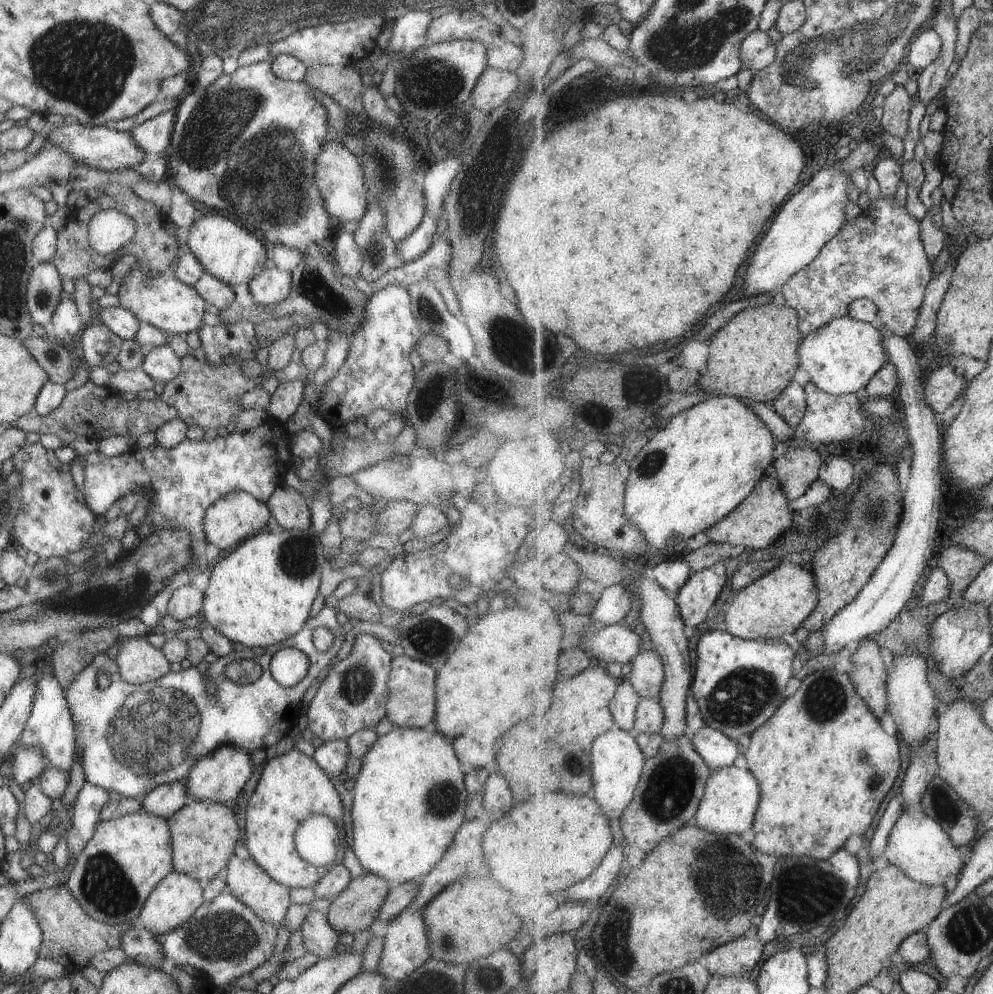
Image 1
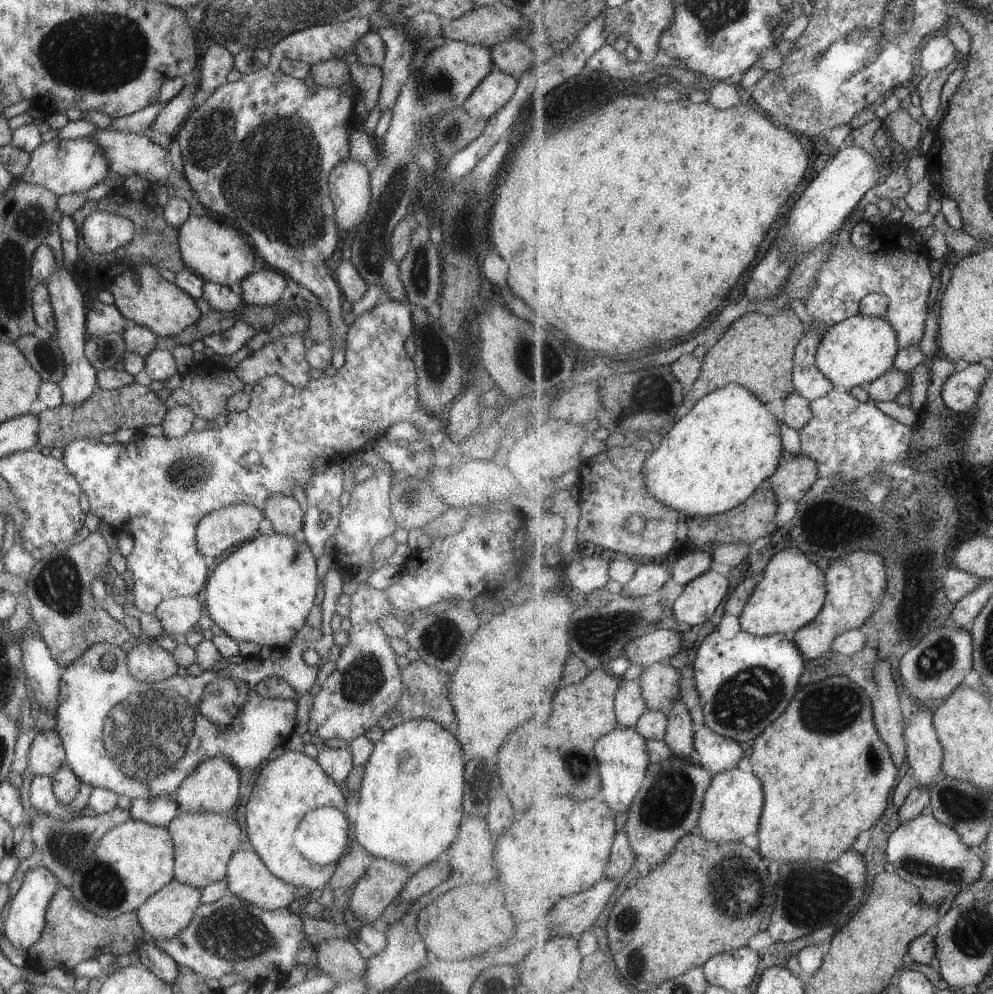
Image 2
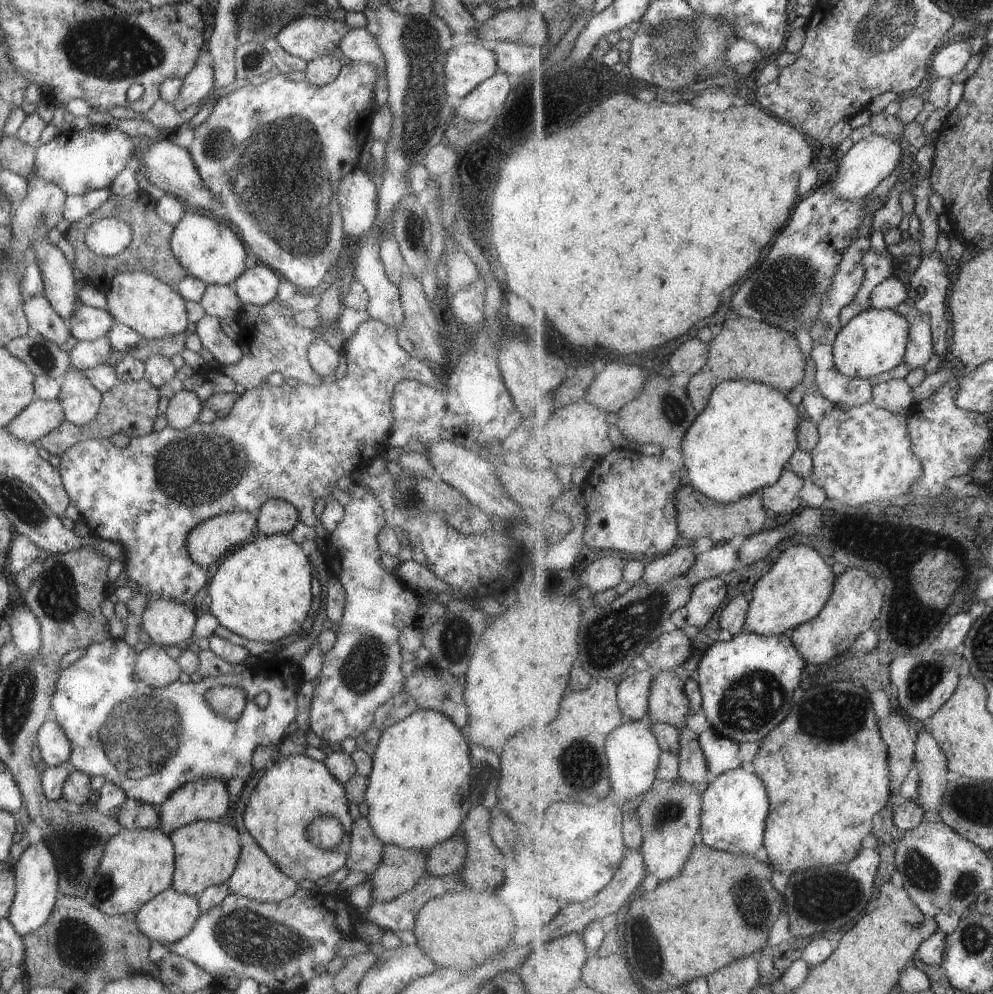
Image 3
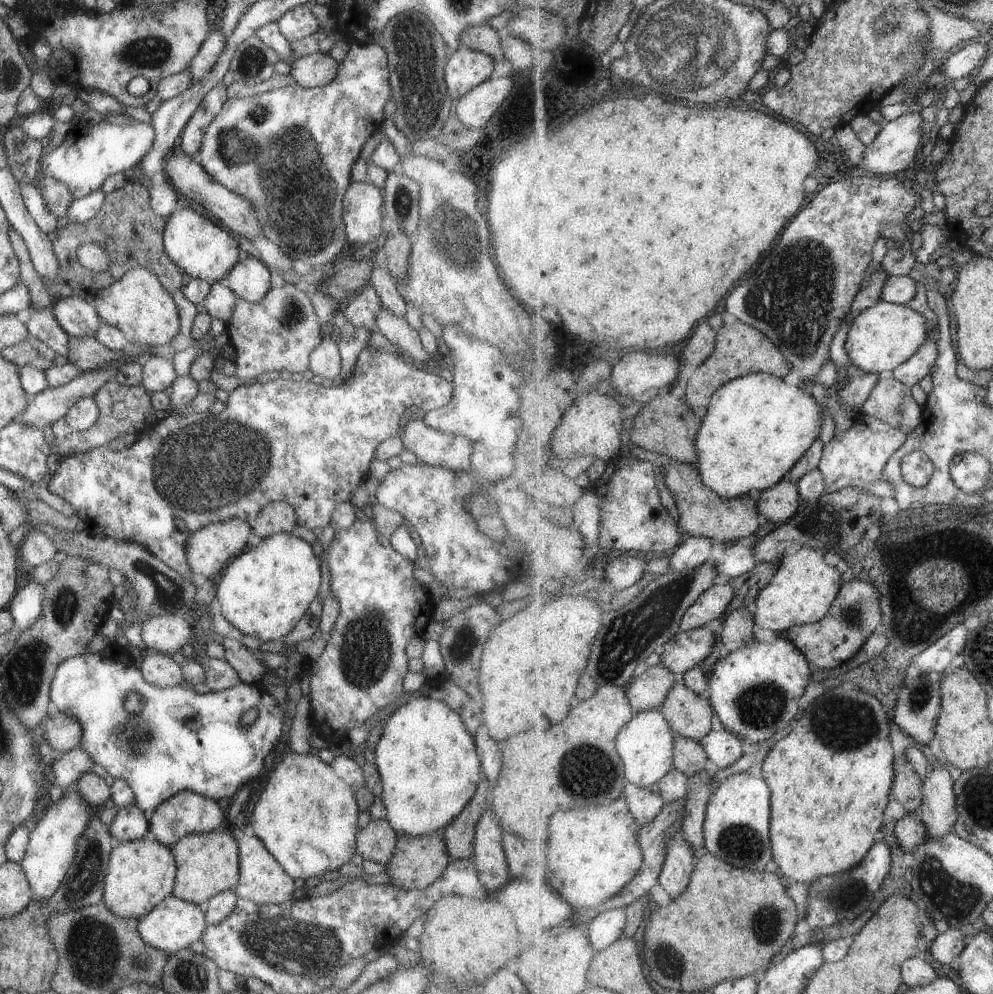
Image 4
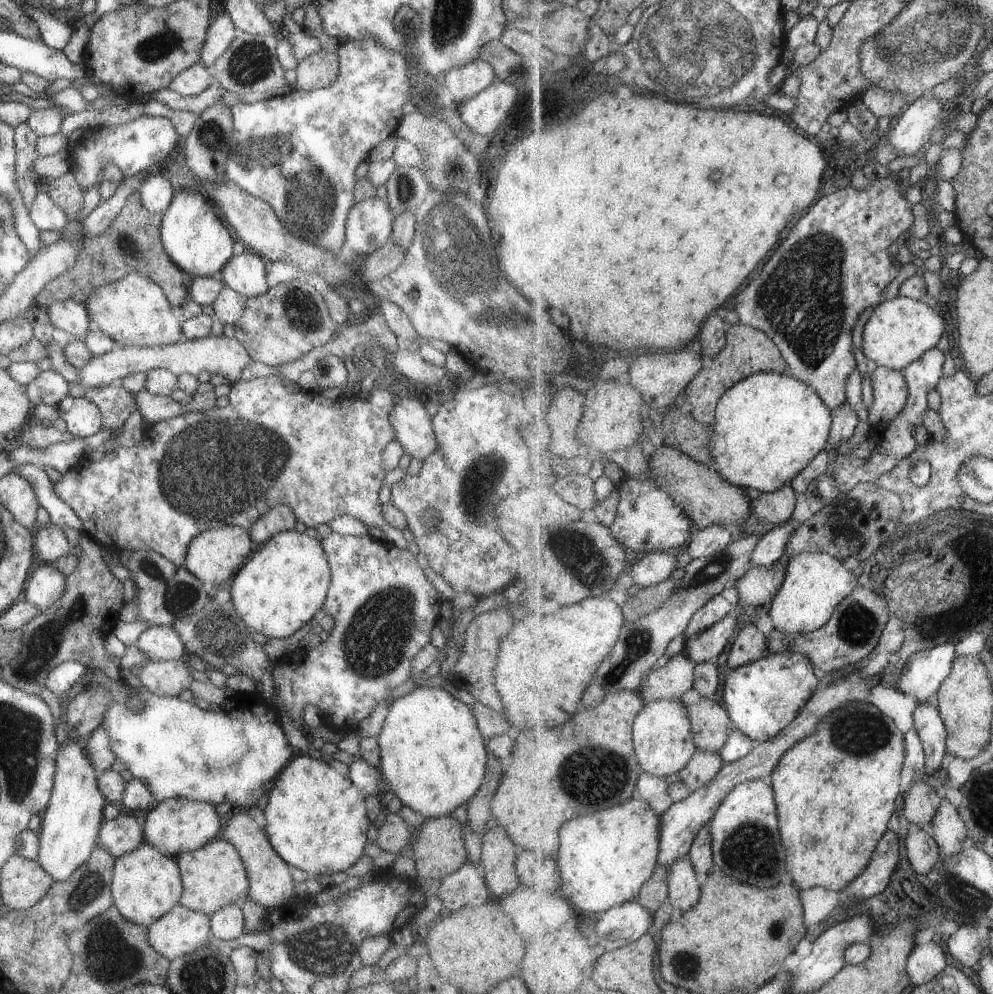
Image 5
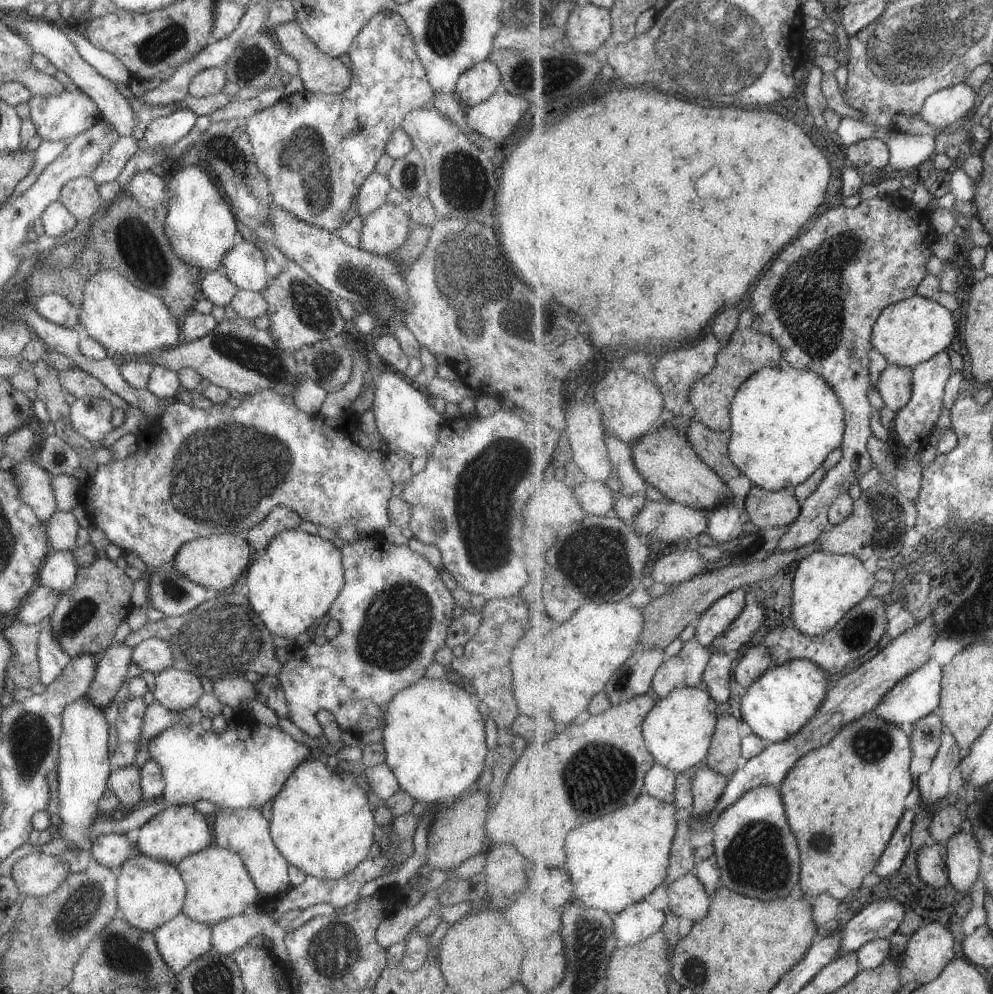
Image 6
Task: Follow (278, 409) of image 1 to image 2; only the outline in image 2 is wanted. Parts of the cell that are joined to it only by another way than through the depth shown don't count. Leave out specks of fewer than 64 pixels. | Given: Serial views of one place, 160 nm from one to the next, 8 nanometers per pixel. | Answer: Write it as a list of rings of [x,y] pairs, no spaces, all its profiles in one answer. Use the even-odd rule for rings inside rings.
[[[281,335],[269,342],[266,342],[256,351],[251,351],[249,356],[243,358],[241,362],[232,368],[233,374],[245,384],[247,388],[254,385],[267,375],[280,376],[285,382],[294,387],[303,388],[310,380],[310,366],[305,360],[304,354],[307,347],[307,340],[301,335]]]

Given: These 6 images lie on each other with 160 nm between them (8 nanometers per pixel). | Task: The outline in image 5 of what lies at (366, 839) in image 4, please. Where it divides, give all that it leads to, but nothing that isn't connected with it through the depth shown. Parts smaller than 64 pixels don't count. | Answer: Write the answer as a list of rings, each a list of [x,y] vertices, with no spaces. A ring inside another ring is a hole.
[[[386,813],[383,824],[377,828],[375,844],[387,852],[397,853],[405,848],[410,842],[411,829],[397,815],[397,813]]]

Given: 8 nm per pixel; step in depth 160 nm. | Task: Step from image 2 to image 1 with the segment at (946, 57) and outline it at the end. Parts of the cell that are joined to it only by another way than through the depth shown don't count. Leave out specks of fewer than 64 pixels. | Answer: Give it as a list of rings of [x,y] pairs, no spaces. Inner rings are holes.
[[[933,28],[925,29],[911,41],[908,52],[908,68],[914,73],[920,72],[933,64],[939,57],[943,48],[941,35]]]

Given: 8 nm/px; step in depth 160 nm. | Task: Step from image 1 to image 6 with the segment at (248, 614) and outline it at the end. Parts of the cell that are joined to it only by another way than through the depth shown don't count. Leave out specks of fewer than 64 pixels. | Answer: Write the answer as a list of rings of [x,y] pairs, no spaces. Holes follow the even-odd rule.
[[[286,529],[279,532],[268,544],[254,554],[243,575],[244,596],[249,611],[257,616],[257,620],[272,636],[295,638],[308,629],[327,613],[331,602],[343,587],[343,570],[339,549],[330,541],[319,536],[311,536],[298,529]]]

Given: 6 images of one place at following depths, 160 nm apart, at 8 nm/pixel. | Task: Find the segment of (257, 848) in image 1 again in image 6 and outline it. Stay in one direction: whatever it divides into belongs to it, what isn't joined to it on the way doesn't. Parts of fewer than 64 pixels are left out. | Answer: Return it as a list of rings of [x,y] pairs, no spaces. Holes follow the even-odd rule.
[[[309,758],[299,764],[290,776],[287,776],[287,780],[283,782],[283,786],[272,801],[271,818],[268,823],[271,841],[287,865],[301,870],[304,875],[337,879],[355,868],[363,858],[368,857],[374,841],[375,824],[366,794],[363,793],[356,780],[339,778],[325,764]]]

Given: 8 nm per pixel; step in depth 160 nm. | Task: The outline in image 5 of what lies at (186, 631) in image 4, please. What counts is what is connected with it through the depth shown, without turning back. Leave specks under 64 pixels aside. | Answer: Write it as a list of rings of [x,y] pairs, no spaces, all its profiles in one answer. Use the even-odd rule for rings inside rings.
[[[149,625],[134,644],[150,661],[181,660],[185,656],[180,636],[169,625]]]

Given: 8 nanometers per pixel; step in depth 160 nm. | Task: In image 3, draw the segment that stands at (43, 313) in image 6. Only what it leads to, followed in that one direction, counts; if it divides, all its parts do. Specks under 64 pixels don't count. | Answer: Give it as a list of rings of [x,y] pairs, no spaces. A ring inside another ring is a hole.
[[[77,303],[73,316],[69,318],[68,332],[76,341],[96,340],[105,336],[113,322],[107,310]]]

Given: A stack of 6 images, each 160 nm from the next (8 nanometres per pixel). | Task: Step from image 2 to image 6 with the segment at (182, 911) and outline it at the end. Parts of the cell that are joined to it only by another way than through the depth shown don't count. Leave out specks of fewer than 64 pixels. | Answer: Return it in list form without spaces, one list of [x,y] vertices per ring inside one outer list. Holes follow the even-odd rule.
[[[181,912],[151,932],[159,957],[175,974],[210,950],[210,927]]]

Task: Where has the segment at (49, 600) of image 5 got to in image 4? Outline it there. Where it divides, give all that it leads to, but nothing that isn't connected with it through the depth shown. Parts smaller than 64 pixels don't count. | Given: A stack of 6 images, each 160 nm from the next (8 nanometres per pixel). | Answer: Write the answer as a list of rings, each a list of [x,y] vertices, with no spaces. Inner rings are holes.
[[[27,582],[21,590],[17,590],[16,594],[8,603],[7,610],[13,622],[13,628],[17,629],[18,634],[23,630],[27,632],[27,628],[39,618],[41,613],[41,602],[43,602],[44,584],[35,584],[35,582]]]

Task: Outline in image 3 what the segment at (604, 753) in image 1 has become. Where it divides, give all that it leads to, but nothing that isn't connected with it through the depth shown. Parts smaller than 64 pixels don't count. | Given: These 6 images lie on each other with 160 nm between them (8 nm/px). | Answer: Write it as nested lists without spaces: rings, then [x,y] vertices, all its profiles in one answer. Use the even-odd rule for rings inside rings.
[[[650,719],[627,720],[624,726],[617,728],[611,732],[610,736],[607,736],[606,754],[609,762],[610,782],[612,791],[621,802],[639,798],[654,787],[659,780],[659,762],[663,752]]]

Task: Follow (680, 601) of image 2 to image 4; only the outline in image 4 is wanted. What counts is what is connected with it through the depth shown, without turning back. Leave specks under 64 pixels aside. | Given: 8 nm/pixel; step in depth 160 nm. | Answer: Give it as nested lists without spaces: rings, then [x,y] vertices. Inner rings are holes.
[[[727,580],[716,583],[701,594],[701,598],[685,612],[681,620],[680,631],[700,629],[703,624],[717,620],[727,612],[729,604],[733,601],[735,592]]]

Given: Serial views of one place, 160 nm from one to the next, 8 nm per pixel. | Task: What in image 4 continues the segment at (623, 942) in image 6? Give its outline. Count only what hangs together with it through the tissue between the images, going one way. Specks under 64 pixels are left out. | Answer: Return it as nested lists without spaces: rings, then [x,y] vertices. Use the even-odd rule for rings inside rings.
[[[625,909],[607,911],[587,924],[587,934],[596,951],[605,950],[615,942],[625,939],[627,914]]]

